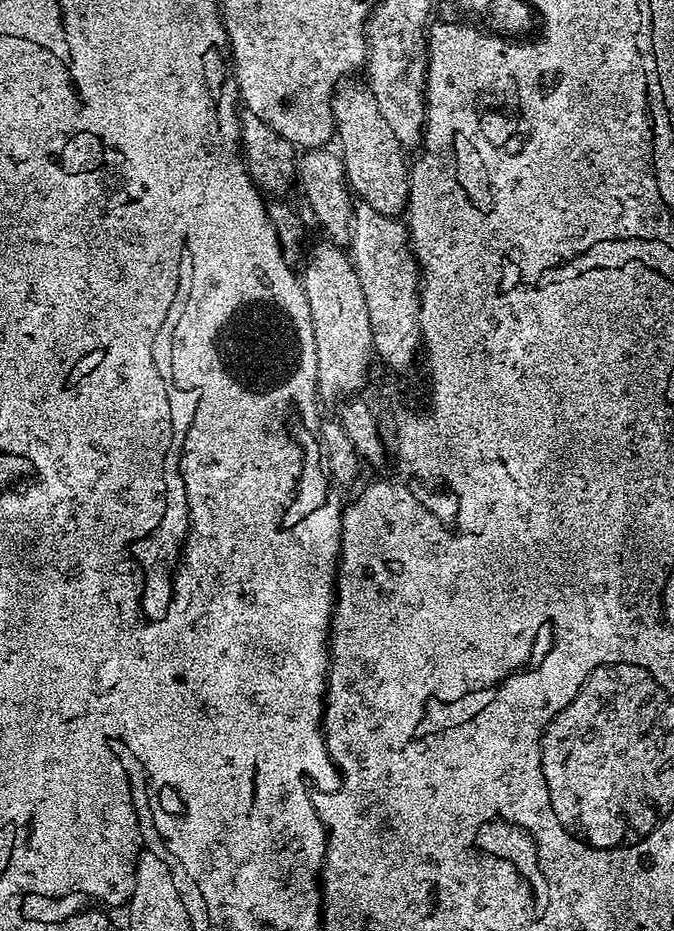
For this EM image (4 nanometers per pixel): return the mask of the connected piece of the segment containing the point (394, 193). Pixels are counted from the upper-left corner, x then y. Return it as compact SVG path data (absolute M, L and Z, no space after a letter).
M367 83L354 85L351 94L337 93L332 100L332 117L351 191L363 203L378 210L378 214L403 217L412 189L410 160L404 157L407 156L406 150L398 142L394 129L387 124L382 109L378 107L378 98L374 98Z

